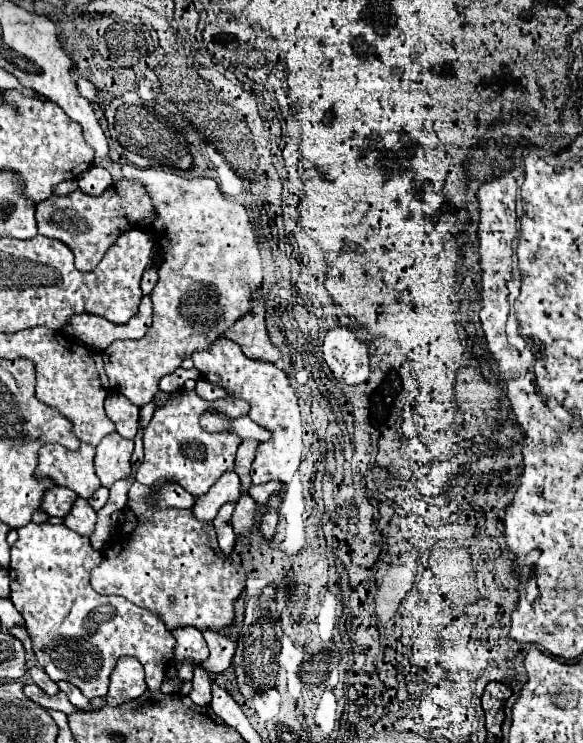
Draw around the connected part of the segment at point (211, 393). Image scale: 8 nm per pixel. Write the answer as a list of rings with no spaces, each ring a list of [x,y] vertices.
[[[200,378],[200,380],[196,382],[196,392],[198,392],[204,400],[216,400],[216,398],[224,398],[224,396],[226,396],[226,390],[224,390],[222,386],[212,384],[212,382],[204,380],[204,378]]]

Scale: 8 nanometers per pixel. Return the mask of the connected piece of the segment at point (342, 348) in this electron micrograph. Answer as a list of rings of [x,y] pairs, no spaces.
[[[334,326],[328,330],[322,344],[324,360],[332,368],[334,378],[344,384],[360,384],[368,378],[368,348],[346,326]]]

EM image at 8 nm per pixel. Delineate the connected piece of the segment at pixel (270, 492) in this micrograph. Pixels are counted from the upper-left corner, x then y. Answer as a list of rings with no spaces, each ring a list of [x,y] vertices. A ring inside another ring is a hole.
[[[272,480],[272,482],[266,482],[262,486],[252,486],[250,488],[250,496],[254,496],[254,502],[258,506],[262,506],[278,492],[278,488],[282,488],[282,482],[280,480]]]

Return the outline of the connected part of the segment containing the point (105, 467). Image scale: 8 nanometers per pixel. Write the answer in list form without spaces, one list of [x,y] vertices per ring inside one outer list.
[[[112,432],[102,438],[102,442],[96,446],[94,456],[96,476],[100,478],[102,486],[110,488],[116,480],[128,478],[132,474],[132,452],[134,442],[122,438],[118,432]]]

